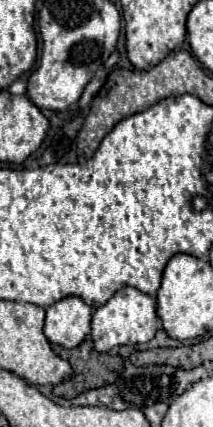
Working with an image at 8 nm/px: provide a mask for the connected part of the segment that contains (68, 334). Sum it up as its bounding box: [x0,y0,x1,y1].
[45,296,93,348]

